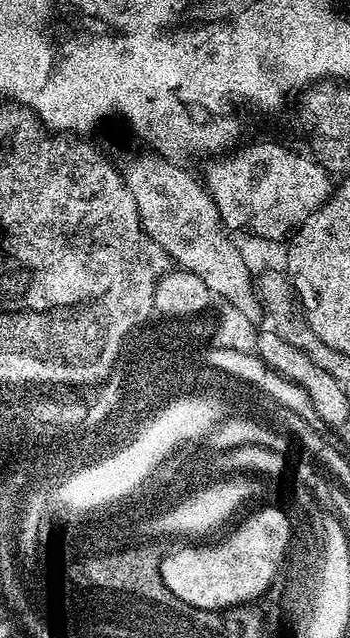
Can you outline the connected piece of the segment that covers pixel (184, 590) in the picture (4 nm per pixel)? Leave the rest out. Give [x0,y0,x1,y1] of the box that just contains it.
[163,506,292,606]

